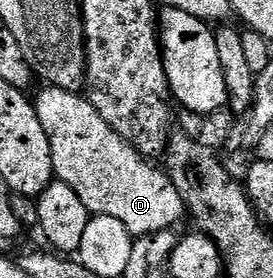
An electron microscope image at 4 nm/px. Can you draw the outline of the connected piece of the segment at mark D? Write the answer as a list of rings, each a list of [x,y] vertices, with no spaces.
[[[52,87],[42,88],[42,93],[35,97],[35,104],[37,107],[37,114],[39,115],[39,123],[43,123],[43,131],[47,131],[47,139],[51,143],[51,159],[53,160],[53,176],[56,180],[67,183],[77,195],[79,199],[83,199],[83,207],[87,207],[90,214],[101,214],[103,216],[111,216],[114,219],[119,219],[127,227],[134,238],[142,237],[143,235],[151,235],[152,233],[158,233],[164,229],[173,229],[177,227],[177,224],[181,220],[186,220],[187,210],[185,207],[185,200],[179,195],[179,191],[175,187],[175,183],[169,178],[168,173],[165,172],[164,168],[158,167],[157,169],[152,160],[142,157],[139,151],[135,151],[135,147],[131,147],[118,135],[110,125],[105,122],[103,115],[99,115],[99,111],[95,111],[95,107],[89,101],[88,96],[82,95],[81,93],[68,93],[62,89],[55,89]]]

